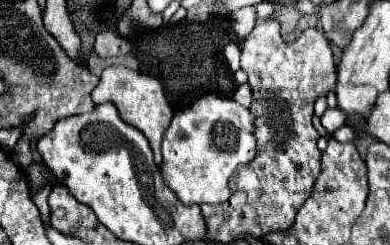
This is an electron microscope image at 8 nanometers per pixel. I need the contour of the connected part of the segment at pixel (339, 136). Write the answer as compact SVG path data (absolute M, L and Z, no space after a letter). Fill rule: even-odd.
M345 123L343 127L339 127L335 133L333 133L333 139L341 141L341 143L353 143L357 139L357 127Z

